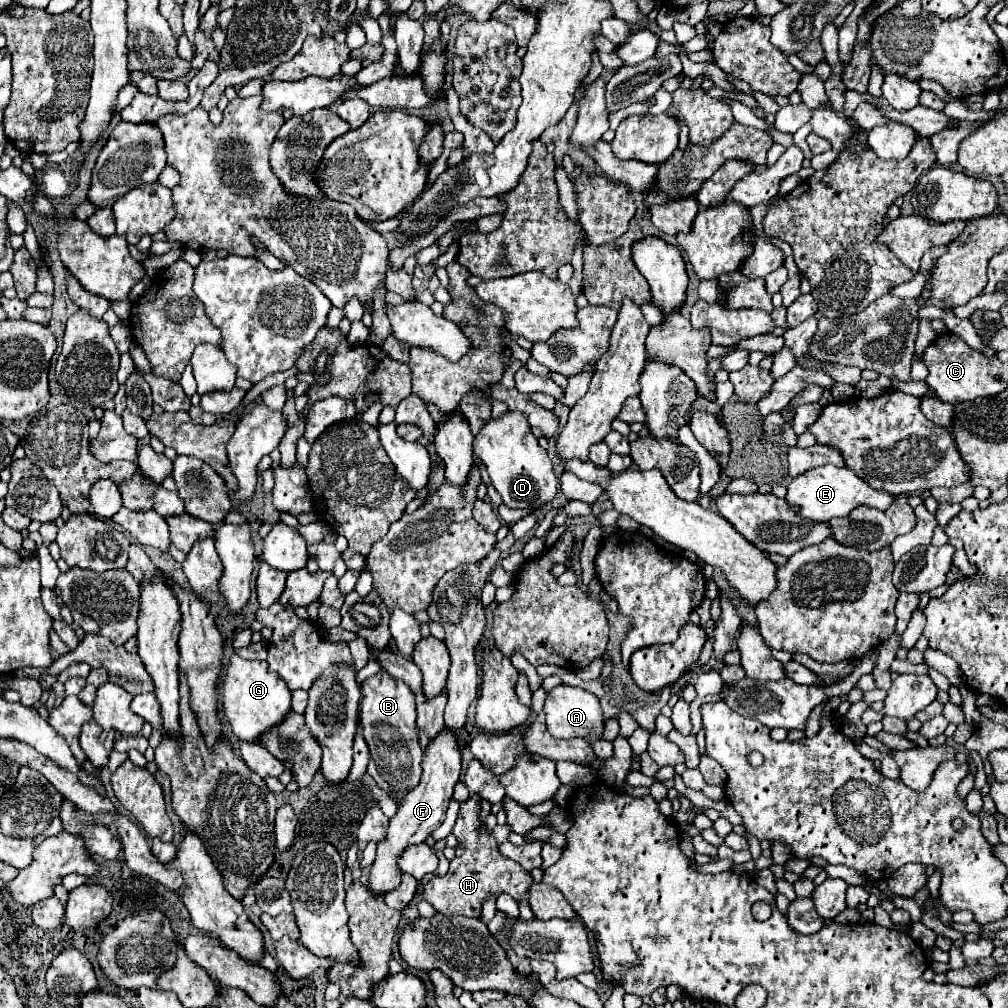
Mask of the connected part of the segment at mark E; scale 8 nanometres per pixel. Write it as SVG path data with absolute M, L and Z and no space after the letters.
M822 466L822 468L810 470L810 472L794 478L788 486L786 502L790 502L790 506L794 506L798 514L802 514L802 518L808 518L814 522L830 522L832 518L846 518L854 508L858 508L862 504L866 504L870 508L886 510L894 502L894 496L890 496L884 490L870 488L864 480L860 480L856 474L852 474L852 470L848 470L846 466L844 468Z

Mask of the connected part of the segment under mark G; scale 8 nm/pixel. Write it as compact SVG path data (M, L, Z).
M232 656L228 664L228 674L224 676L224 688L222 688L222 704L224 712L232 724L232 732L238 740L250 742L250 744L260 744L262 734L266 730L272 730L274 726L280 726L282 718L290 714L292 706L292 692L282 682L282 678L274 672L268 670L266 662L260 660L244 660L240 656Z

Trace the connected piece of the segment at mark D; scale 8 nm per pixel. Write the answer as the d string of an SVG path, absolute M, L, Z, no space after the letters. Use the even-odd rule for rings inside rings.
M506 412L498 420L488 420L474 438L474 454L486 464L488 476L508 508L528 508L538 512L558 494L558 478L548 452L538 444L530 424L520 412Z

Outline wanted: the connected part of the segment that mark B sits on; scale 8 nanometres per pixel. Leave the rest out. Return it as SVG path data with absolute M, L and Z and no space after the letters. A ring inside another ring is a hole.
M384 670L362 682L360 722L364 726L364 738L370 748L370 756L378 766L378 774L398 792L406 794L420 782L422 746L416 730L416 700L404 682L394 680Z

